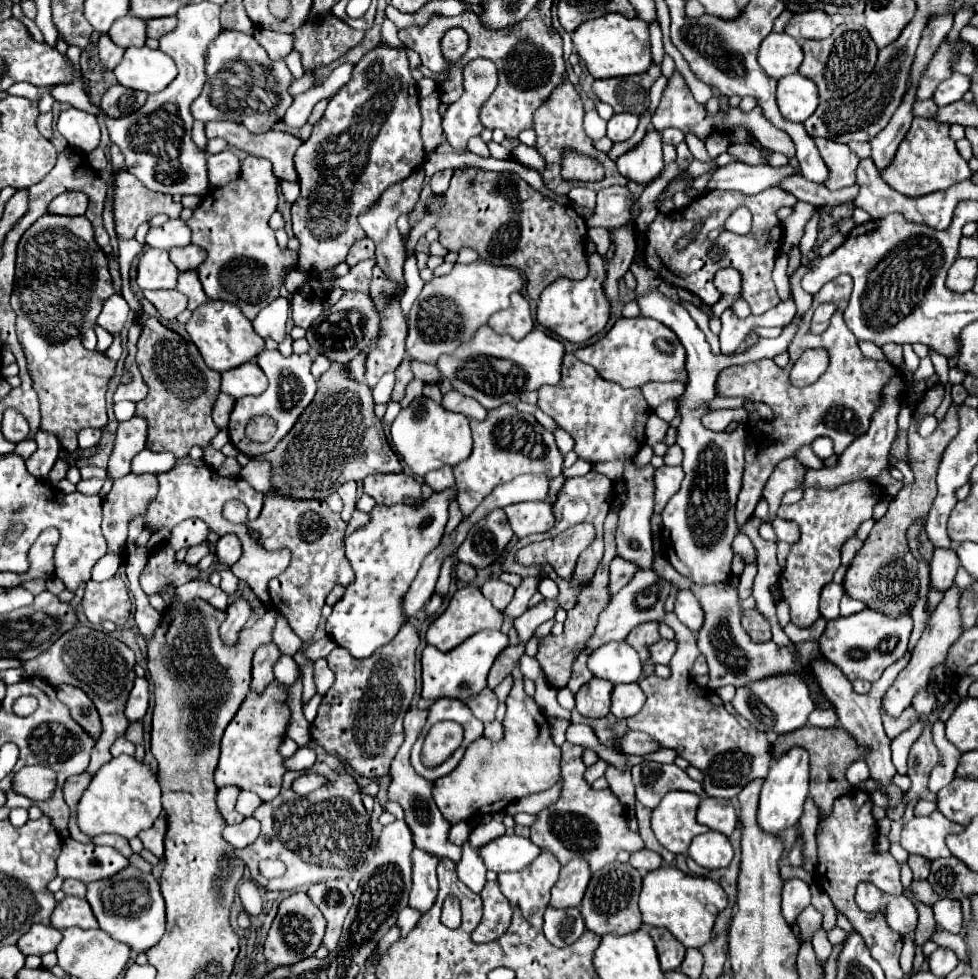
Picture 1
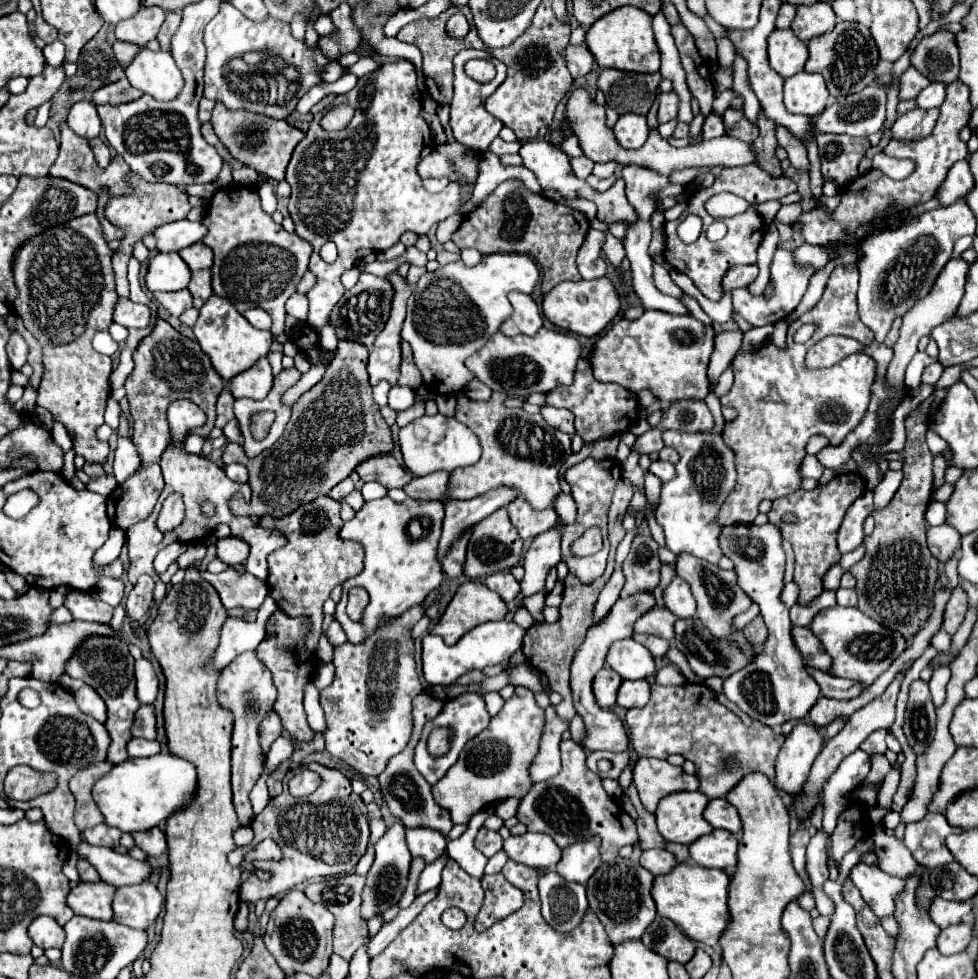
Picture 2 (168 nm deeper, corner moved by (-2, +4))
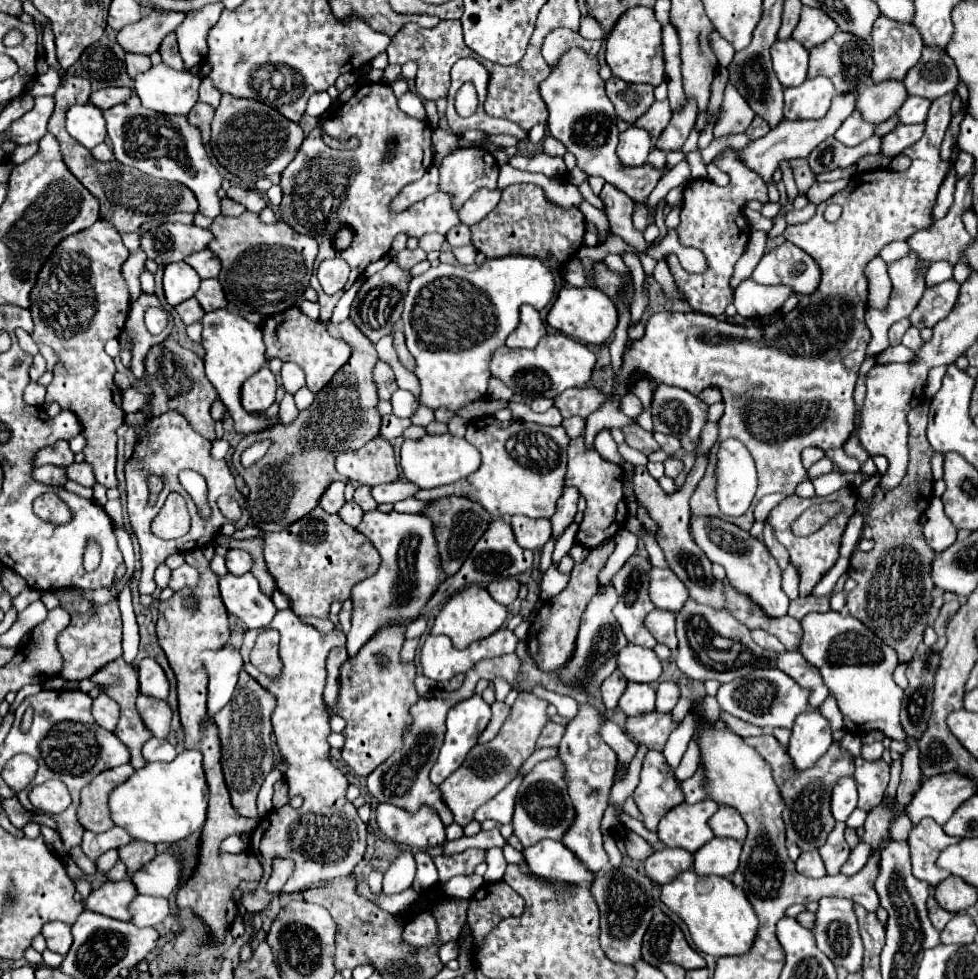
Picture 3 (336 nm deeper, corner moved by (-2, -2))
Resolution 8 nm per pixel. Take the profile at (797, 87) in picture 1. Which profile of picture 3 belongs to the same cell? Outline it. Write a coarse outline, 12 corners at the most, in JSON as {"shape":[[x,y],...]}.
{"shape":[[827,77],[785,89],[785,119],[821,119],[835,95]]}

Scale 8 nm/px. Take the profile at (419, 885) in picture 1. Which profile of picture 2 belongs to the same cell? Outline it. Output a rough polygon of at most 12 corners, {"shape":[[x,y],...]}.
{"shape":[[427,827],[407,829],[413,857],[437,861],[447,839]]}

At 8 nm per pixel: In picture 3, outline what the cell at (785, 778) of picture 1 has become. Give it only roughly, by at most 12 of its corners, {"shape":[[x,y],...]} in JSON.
{"shape":[[817,707],[795,719],[787,751],[797,769],[825,755],[833,735]]}

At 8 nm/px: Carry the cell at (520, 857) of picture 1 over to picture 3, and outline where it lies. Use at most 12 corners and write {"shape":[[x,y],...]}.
{"shape":[[539,841],[523,851],[529,869],[563,883],[591,883],[561,841]]}

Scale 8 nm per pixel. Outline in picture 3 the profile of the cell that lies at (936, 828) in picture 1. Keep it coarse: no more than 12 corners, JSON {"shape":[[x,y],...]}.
{"shape":[[933,819],[909,831],[917,879],[931,887],[949,877],[935,865],[939,853],[959,843]]}

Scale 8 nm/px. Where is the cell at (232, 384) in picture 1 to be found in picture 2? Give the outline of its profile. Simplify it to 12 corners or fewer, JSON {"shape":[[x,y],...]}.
{"shape":[[267,359],[229,381],[233,397],[265,399],[273,385]]}

